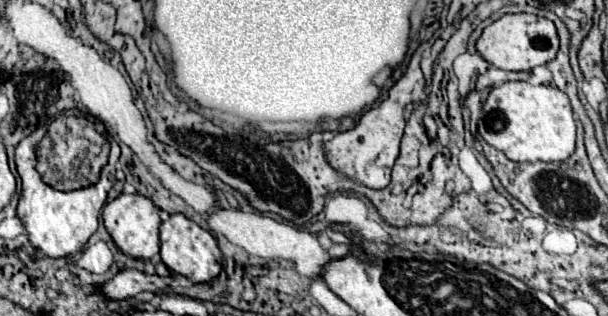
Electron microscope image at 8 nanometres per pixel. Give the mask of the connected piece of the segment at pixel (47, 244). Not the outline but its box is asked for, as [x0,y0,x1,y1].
[16,128,120,258]

